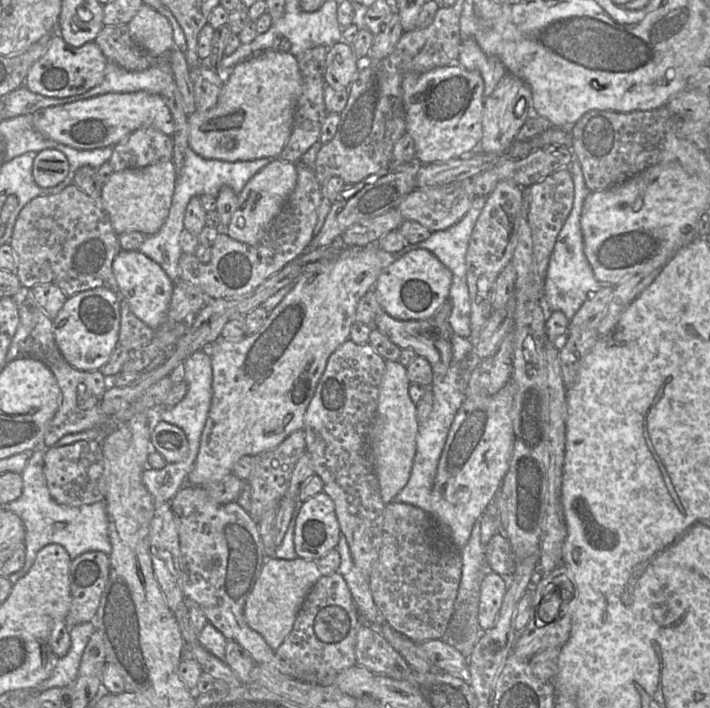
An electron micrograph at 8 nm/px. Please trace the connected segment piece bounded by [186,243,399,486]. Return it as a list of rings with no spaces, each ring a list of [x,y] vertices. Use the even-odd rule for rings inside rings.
[[[375,243],[368,245],[366,247],[362,247],[362,248],[343,248],[342,253],[334,261],[328,262],[326,264],[322,264],[320,267],[316,267],[312,271],[309,271],[309,272],[306,272],[306,273],[300,275],[298,277],[299,281],[296,284],[296,286],[282,299],[282,301],[272,311],[269,312],[267,319],[265,320],[264,324],[261,326],[261,328],[257,332],[255,332],[251,335],[247,335],[238,341],[229,341],[229,340],[225,340],[224,338],[220,338],[217,341],[215,341],[213,344],[211,344],[209,348],[203,348],[203,351],[206,352],[210,356],[210,360],[211,360],[212,400],[211,400],[211,407],[210,407],[210,410],[208,413],[208,417],[207,417],[204,429],[201,434],[200,447],[199,447],[199,451],[197,454],[197,458],[194,462],[194,465],[193,465],[191,471],[189,472],[189,474],[187,476],[187,481],[186,481],[187,485],[203,486],[208,483],[218,482],[218,481],[224,479],[225,477],[227,477],[228,475],[233,474],[232,473],[233,466],[236,463],[236,461],[238,461],[242,456],[254,457],[260,453],[270,451],[270,450],[276,448],[279,444],[281,444],[291,433],[293,433],[294,431],[298,431],[298,430],[303,429],[305,412],[307,410],[307,407],[311,401],[311,399],[314,396],[317,384],[318,384],[318,382],[319,382],[319,380],[320,380],[320,378],[326,368],[328,358],[341,344],[343,344],[346,340],[349,340],[351,326],[356,322],[356,310],[357,310],[358,302],[365,294],[367,294],[369,291],[371,291],[373,289],[374,284],[375,284],[379,274],[382,272],[382,270],[385,269],[386,267],[388,267],[391,263],[393,263],[398,258],[399,258],[399,255],[396,255],[396,253],[385,252],[382,249],[380,249]]]

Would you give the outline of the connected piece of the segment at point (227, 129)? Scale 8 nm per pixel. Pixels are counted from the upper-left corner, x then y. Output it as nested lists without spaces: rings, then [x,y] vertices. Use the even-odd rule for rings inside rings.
[[[273,48],[253,54],[231,70],[214,107],[202,112],[196,110],[187,116],[189,146],[205,159],[228,162],[277,157],[290,138],[302,89],[303,77],[293,54]]]

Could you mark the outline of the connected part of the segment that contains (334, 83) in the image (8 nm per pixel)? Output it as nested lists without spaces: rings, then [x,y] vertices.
[[[336,43],[328,50],[323,80],[327,86],[343,90],[349,86],[361,66],[352,44]]]

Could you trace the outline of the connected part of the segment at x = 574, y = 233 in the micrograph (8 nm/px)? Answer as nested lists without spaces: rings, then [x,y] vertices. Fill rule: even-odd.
[[[574,159],[570,166],[574,182],[574,204],[569,217],[559,232],[555,247],[550,257],[545,277],[543,303],[548,312],[561,311],[567,318],[572,319],[591,294],[599,291],[604,284],[598,281],[595,277],[584,253],[580,218],[584,200],[591,191],[585,184],[578,159]]]

